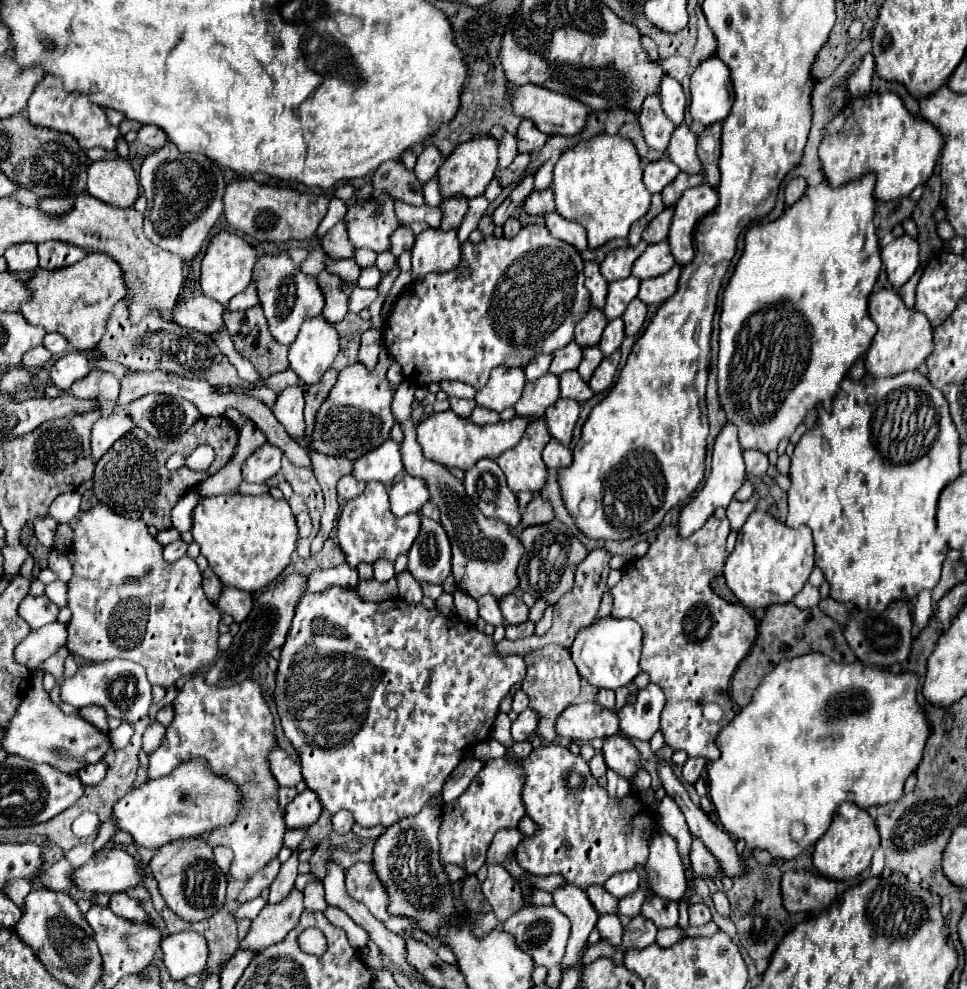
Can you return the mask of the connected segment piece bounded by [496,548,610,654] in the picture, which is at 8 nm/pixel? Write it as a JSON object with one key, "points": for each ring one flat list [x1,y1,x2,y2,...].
{"points":[[592,550,576,568,576,584,574,588,562,596,562,600,554,606,554,624,552,628,544,634,544,636,528,636,528,638,522,638,522,640,516,640,516,642,510,642,510,640,502,640,500,644,496,644,496,650,500,654,524,654,524,652,534,652,538,648,544,648,548,644,558,644,566,650,570,650,574,638,578,636,578,632,590,624,594,624,594,618,598,614,598,606,600,606,600,598,602,594,606,592,606,576,610,572,608,568,608,562,610,562,610,554,606,550]]}

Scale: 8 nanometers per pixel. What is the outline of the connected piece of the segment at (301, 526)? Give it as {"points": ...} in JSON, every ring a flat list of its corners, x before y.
{"points":[[300,512,296,516,296,522,298,522,298,530,300,530,300,538,308,538,310,530,312,530,312,524,310,524,310,516,308,512]]}

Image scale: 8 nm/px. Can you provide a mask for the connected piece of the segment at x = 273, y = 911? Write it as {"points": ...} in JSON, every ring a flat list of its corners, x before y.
{"points":[[294,888,282,902,262,908,262,912,252,920,248,936,240,940,240,948,264,950,280,942,298,924,302,912,302,892]]}

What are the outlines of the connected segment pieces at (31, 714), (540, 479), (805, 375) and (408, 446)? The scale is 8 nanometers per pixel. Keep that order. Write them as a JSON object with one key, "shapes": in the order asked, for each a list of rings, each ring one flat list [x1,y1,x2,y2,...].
{"shapes":[[[34,670,26,696,18,708,18,716,14,716,14,722,10,722,2,748,8,754,22,756,24,760,30,760,36,764,48,764,66,774,72,774,72,772,78,772,82,766,102,762,104,756,110,752,112,742,108,734,100,732,90,722,82,720,76,712,62,714,58,706,46,694,46,690,42,688,42,672]],[[532,420,524,434,522,440,516,444,516,448,506,450,502,456,496,458,498,466,506,474,508,488,512,492,538,492,542,484,546,482,546,472,548,468,542,462,542,448,548,444,550,434,546,428,546,422]],[[864,174,852,182,846,182,838,188,832,188,830,182,824,178,818,186,806,188,800,202,786,208,784,214,768,224,756,224,746,232,744,240,744,254,736,264,734,276,730,278,724,294,722,294,722,312,720,312,720,356,718,356,718,396,720,404,726,412,726,418,738,426,740,446,744,450,754,448,764,454,770,450,776,450,778,442,782,438,790,438,796,426,804,420,806,412,816,408,824,398,834,396,838,392,838,386,842,378,848,374,850,366,868,350,874,334,876,334,876,322,870,318,868,312,868,298,872,294,872,288,878,280,882,258,880,258,880,244,874,228,874,214,876,214,876,198,874,198,874,174]],[[400,384,394,392,392,412,398,422,402,422,404,440,400,444,402,448,402,460,406,462,406,472,418,478,424,478,430,490,430,500,440,508,440,524,448,534,450,546,452,546,452,576,456,588,460,588,464,594,478,600,484,594,494,596,496,600,502,600,504,596,512,594,518,588,518,574,516,568,524,556,522,542,512,534,510,528,506,528,502,522,490,520,482,516,482,512,474,506,474,502,466,496,464,486,460,480,456,480,450,470,430,464,422,456,422,450,416,442,416,424,410,422,410,404,414,402,414,386,412,384]]]}

